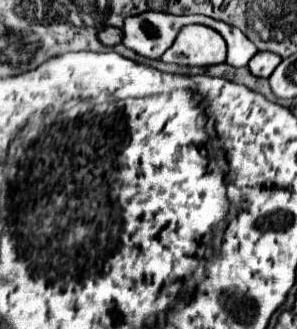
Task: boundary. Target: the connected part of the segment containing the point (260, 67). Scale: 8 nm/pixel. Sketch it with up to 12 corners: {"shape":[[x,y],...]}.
{"shape":[[259,51],[249,69],[257,77],[269,77],[281,63],[277,53]]}

